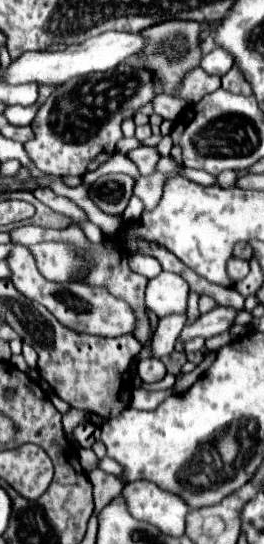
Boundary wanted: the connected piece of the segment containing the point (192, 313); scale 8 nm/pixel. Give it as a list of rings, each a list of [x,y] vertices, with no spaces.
[[[190,291],[189,297],[188,297],[188,308],[187,308],[187,324],[195,322],[200,314],[199,307],[198,307],[198,300],[199,300],[199,294],[196,294],[195,292]]]

